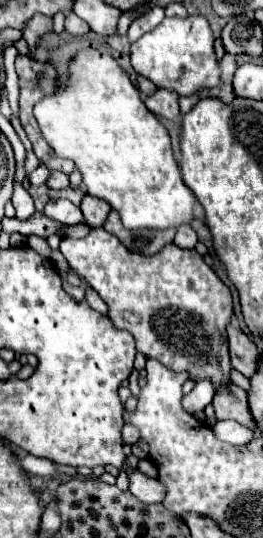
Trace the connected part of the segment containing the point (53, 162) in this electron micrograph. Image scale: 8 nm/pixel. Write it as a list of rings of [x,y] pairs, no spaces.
[[[18,54],[18,56],[16,56],[16,72],[18,72],[18,78],[20,78],[20,122],[22,122],[28,138],[30,138],[30,142],[32,142],[32,146],[34,146],[34,154],[36,154],[36,156],[40,158],[40,162],[46,164],[50,170],[60,170],[60,172],[64,172],[64,174],[70,174],[70,172],[76,168],[74,162],[72,162],[72,160],[66,160],[66,158],[60,158],[60,156],[54,154],[54,150],[52,150],[52,148],[48,146],[48,142],[44,140],[44,136],[42,136],[42,132],[40,132],[40,128],[38,128],[38,122],[36,122],[36,118],[34,118],[34,114],[32,114],[32,108],[34,108],[36,102],[40,102],[40,100],[46,98],[46,96],[52,96],[52,94],[58,90],[58,70],[56,70],[56,66],[50,64],[50,62],[38,62],[38,60],[30,58],[30,56]]]

